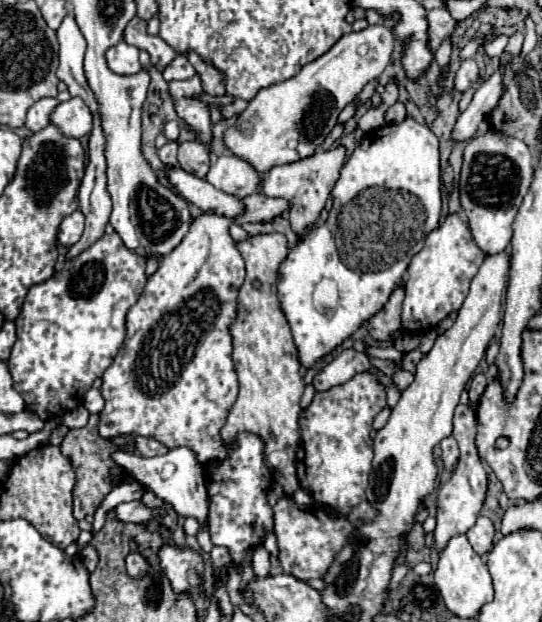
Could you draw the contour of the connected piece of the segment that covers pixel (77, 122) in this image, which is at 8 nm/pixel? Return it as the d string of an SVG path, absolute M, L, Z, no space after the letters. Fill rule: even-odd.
M72 97L66 103L60 103L52 111L50 123L56 125L62 131L62 135L74 137L74 139L80 139L82 135L86 135L86 133L92 131L92 115L90 115L90 109L78 97Z

